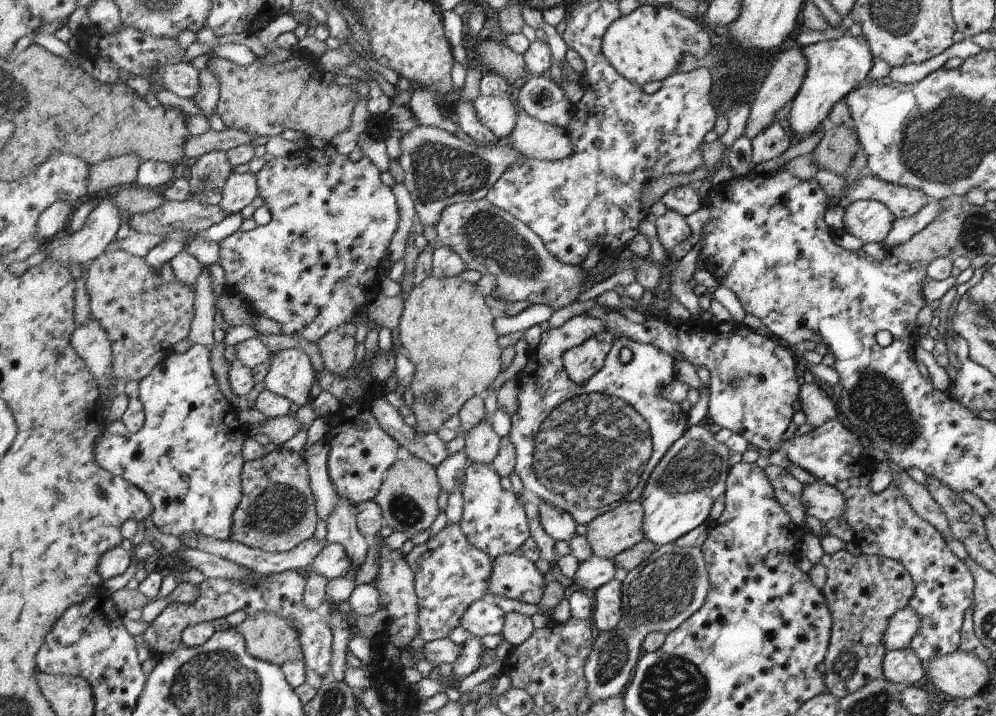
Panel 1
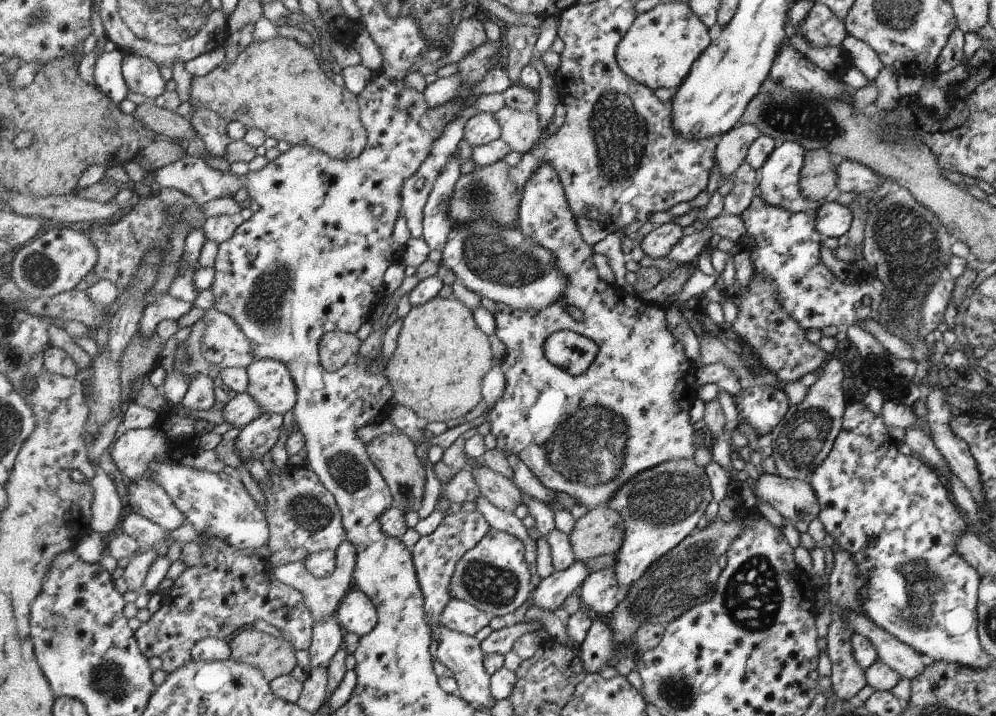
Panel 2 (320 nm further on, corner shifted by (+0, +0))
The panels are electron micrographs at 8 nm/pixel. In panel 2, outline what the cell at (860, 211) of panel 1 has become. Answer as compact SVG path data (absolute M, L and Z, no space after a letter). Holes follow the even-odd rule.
M824 202L816 212L816 230L822 236L836 237L848 233L852 222L852 210L836 202Z

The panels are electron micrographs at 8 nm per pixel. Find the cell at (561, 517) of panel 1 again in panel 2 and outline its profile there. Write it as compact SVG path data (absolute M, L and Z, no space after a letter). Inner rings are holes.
M508 453L506 456L514 471L512 480L521 492L527 492L534 498L548 503L554 510L558 510L553 502L552 491L540 482L540 479L526 466L526 463L522 462L516 453Z

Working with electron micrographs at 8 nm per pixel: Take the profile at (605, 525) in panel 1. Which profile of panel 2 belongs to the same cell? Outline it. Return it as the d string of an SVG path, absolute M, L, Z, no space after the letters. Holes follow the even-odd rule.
M606 504L598 505L575 520L568 535L577 561L615 555L623 545L625 520Z

